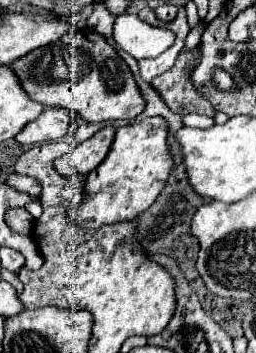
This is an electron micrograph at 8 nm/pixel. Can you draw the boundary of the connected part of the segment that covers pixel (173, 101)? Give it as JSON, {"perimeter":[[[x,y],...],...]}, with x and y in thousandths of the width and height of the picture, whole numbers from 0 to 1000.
{"perimeter":[[[766,130],[750,142],[711,142],[695,153],[688,181],[609,215],[594,227],[594,244],[625,261],[625,272],[648,283],[648,295],[695,317],[703,329],[727,323],[797,323],[797,329],[836,329],[852,317],[852,306],[836,306],[820,295],[820,283],[766,255],[758,232],[750,232],[750,204],[758,193],[742,187],[742,176],[781,176],[789,170],[789,130]]]}

